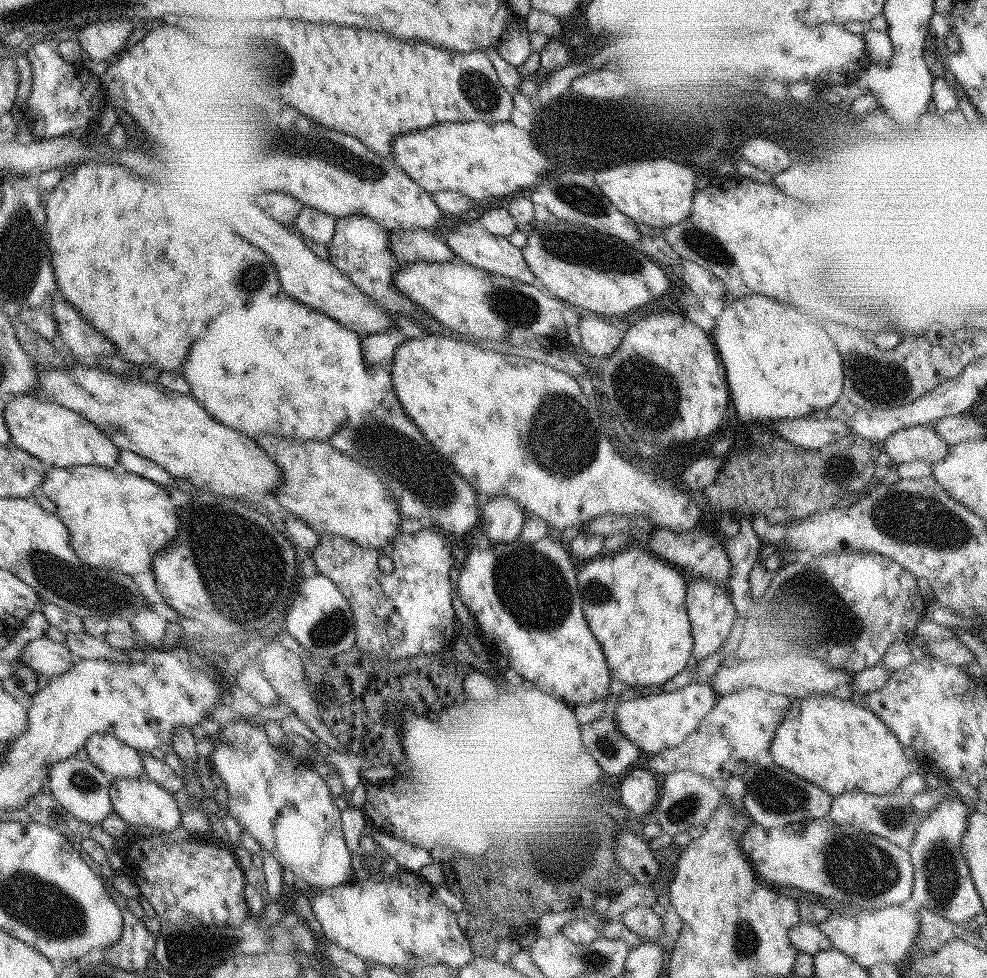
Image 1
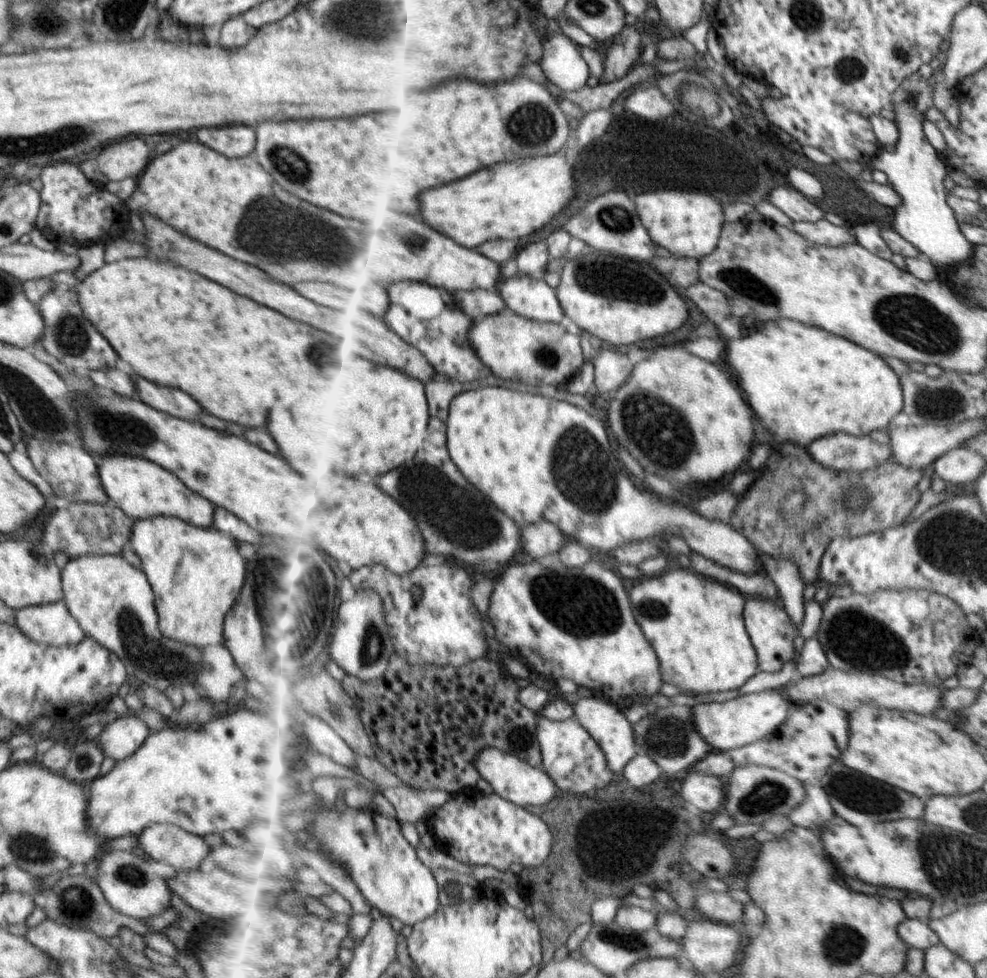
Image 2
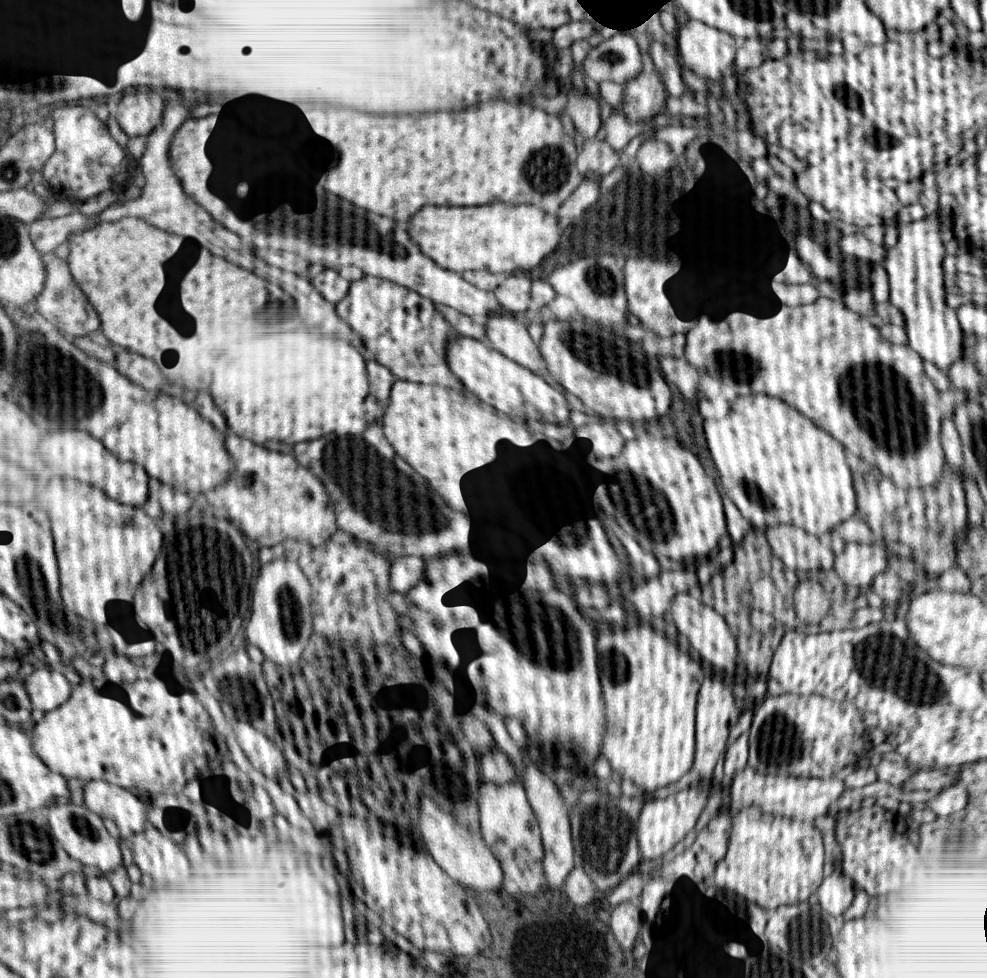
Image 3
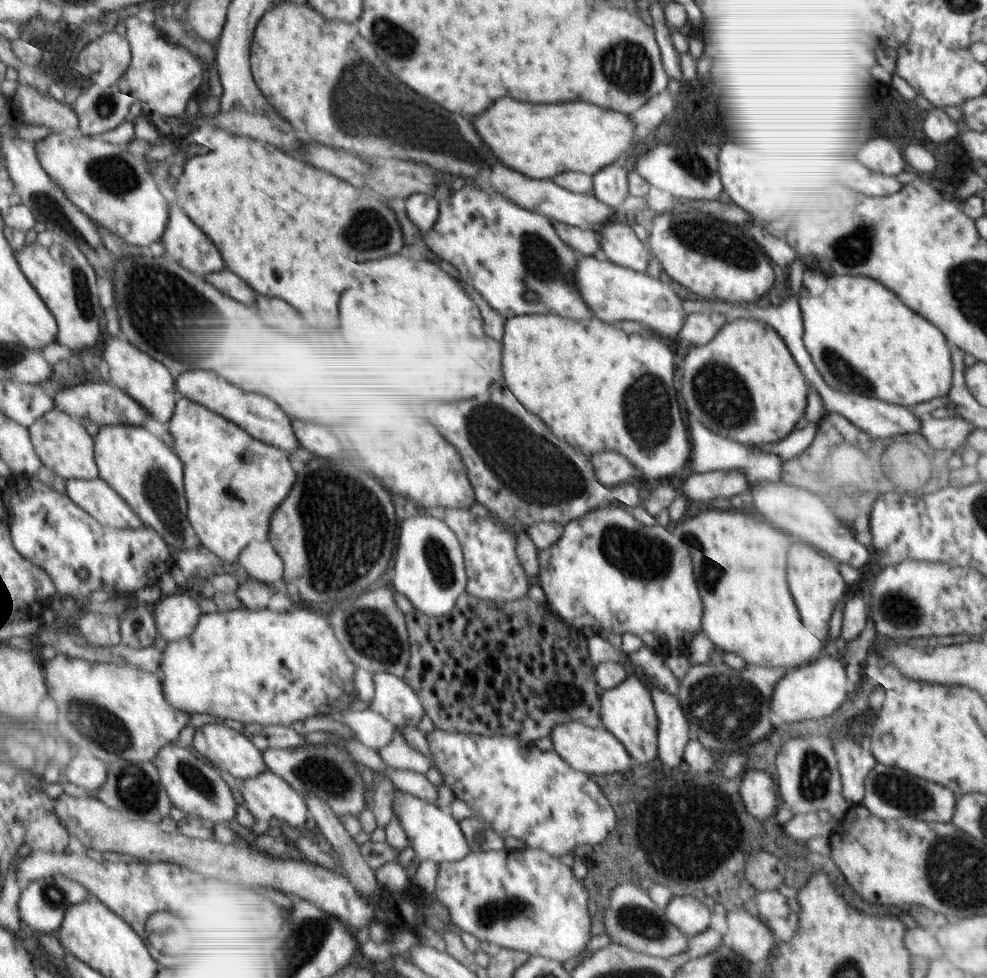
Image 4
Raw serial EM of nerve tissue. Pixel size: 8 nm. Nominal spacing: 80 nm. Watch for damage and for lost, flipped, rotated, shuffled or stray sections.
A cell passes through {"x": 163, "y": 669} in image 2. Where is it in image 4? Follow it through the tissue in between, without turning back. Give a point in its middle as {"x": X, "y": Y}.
{"x": 142, "y": 469}

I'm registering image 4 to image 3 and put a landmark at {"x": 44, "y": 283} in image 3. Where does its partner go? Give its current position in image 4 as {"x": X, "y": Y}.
{"x": 156, "y": 219}

